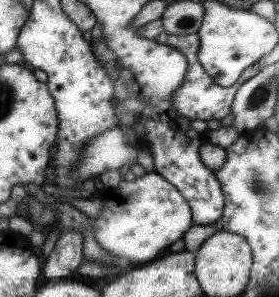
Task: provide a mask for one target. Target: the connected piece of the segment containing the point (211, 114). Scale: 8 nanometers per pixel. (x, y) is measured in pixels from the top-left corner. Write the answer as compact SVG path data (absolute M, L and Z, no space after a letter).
M158 18L158 20L152 20L152 22L148 24L144 24L144 26L136 29L136 32L142 38L158 41L160 44L170 45L173 49L178 49L179 52L184 53L188 58L189 71L185 77L185 83L182 84L181 88L178 88L178 91L173 97L172 104L176 112L180 112L184 117L188 117L190 120L202 120L207 122L210 120L220 121L221 119L225 119L225 117L229 116L232 112L232 106L236 99L237 91L248 80L252 79L256 74L259 74L261 68L263 68L262 64L258 62L258 64L248 68L245 73L242 74L237 84L230 87L222 87L205 72L204 66L198 61L197 55L201 48L201 39L198 33L188 34L186 36L176 36L172 33L168 33L164 27L164 21L160 18Z

